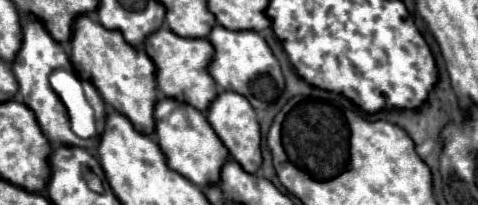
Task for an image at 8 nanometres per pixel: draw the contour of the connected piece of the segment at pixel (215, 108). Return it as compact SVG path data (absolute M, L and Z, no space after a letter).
M220 92L212 104L208 106L206 112L206 120L210 122L210 126L214 128L214 132L220 136L222 144L228 148L230 156L246 170L246 172L256 172L260 162L262 162L262 152L260 152L260 126L254 114L254 108L250 106L250 102L246 102L246 98L242 98L242 94L234 94L234 92Z

